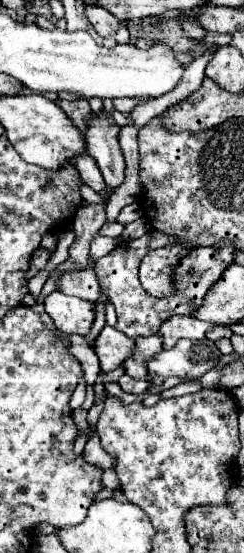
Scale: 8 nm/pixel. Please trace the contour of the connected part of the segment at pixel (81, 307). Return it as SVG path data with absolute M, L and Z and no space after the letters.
M61 291L51 293L49 297L45 297L43 301L47 315L53 319L55 327L61 333L73 335L87 335L93 319L95 319L95 305L89 301L83 301L79 297L73 295L65 295Z

